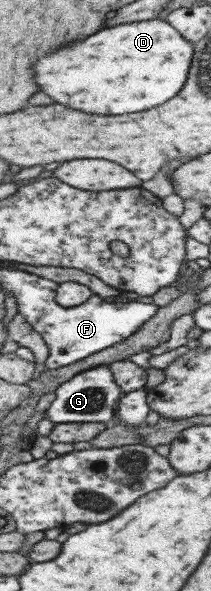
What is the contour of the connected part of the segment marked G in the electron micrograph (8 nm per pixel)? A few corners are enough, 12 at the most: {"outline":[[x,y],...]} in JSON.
{"outline":[[110,365],[56,390],[53,424],[110,423],[125,392]]}

